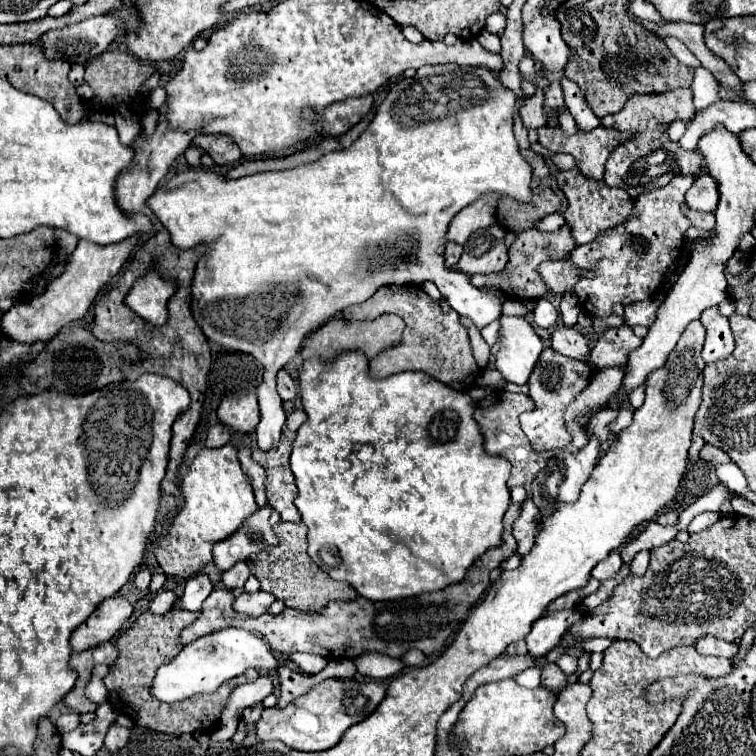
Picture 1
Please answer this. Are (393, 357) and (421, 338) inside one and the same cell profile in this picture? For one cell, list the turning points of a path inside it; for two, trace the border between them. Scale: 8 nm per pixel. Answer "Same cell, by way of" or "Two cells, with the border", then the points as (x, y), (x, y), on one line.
Same cell, by way of (408, 350)

